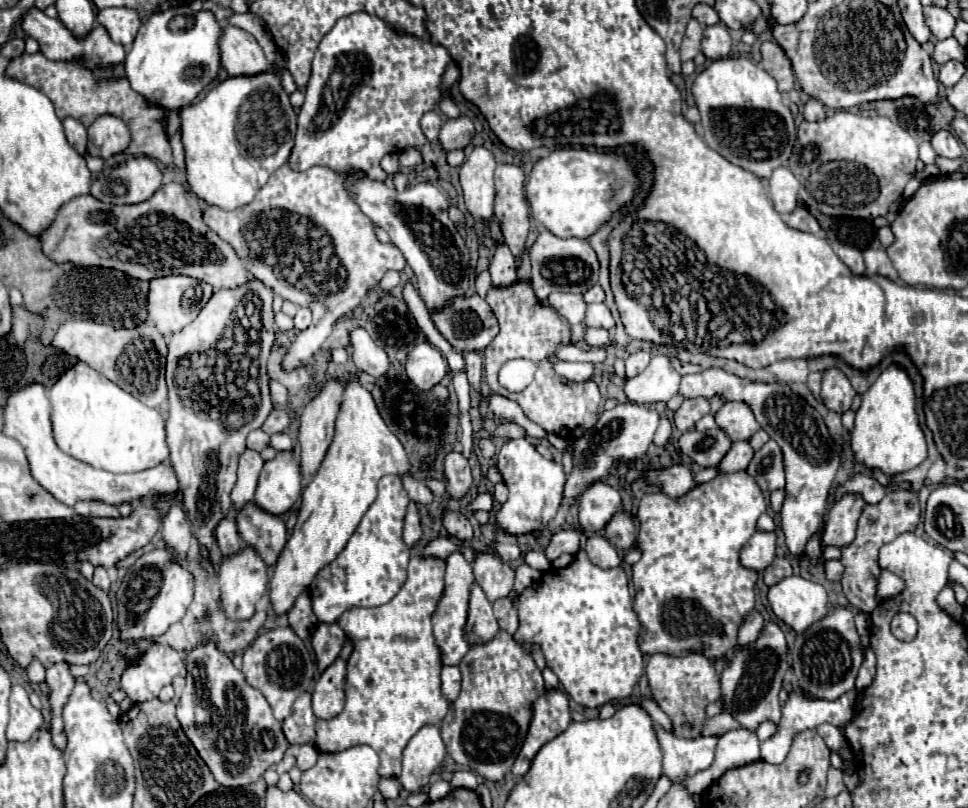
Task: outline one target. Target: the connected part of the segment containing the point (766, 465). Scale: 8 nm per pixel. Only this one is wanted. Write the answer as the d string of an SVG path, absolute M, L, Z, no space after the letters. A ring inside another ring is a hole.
M768 440L752 458L746 472L756 478L764 492L774 492L784 488L784 466L782 452L774 440Z

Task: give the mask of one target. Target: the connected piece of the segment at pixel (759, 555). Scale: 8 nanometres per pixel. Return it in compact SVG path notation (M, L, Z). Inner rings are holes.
M756 532L740 552L740 562L750 570L762 572L774 560L776 534L774 532Z

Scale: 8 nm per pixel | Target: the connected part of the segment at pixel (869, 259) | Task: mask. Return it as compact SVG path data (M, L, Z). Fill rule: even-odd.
M876 248L864 250L864 262L866 262L866 276L880 274L890 280L898 280L898 274L896 274L886 250L876 250Z

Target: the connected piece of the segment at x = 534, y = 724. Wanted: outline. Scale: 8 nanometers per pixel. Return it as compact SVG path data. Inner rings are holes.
M544 690L532 704L532 720L528 728L528 736L520 748L520 754L512 766L516 776L524 776L530 768L536 752L558 734L562 734L572 724L572 708L562 690Z

